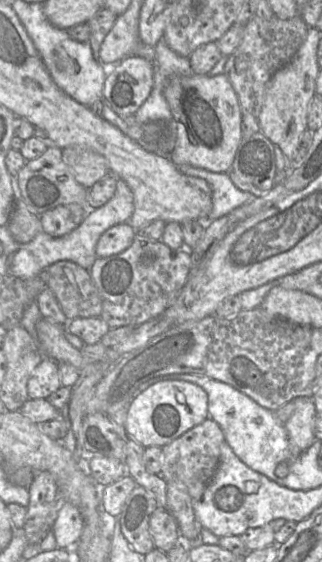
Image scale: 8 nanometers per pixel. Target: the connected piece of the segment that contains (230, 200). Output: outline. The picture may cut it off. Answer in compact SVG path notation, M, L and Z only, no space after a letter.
M188 164L179 165L178 168L185 175L202 178L210 185L212 190L212 209L208 215L210 221L255 198L252 193L237 188L228 173L212 172Z

